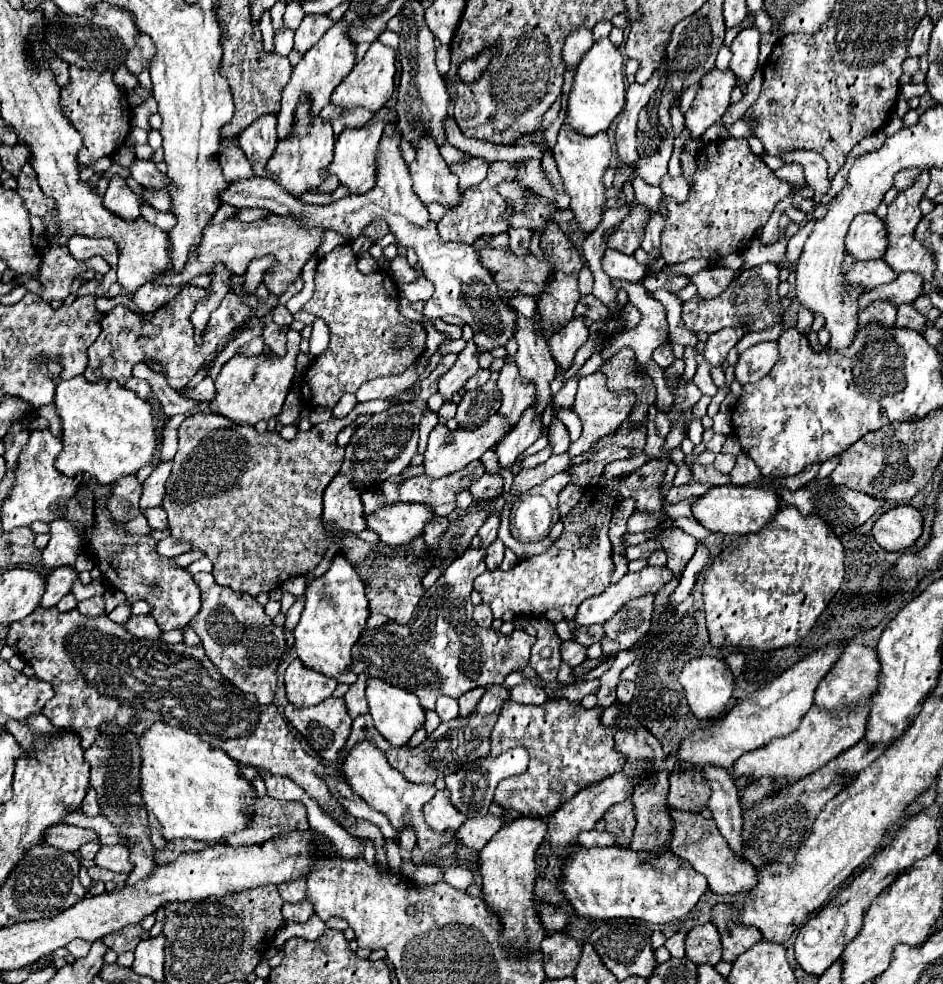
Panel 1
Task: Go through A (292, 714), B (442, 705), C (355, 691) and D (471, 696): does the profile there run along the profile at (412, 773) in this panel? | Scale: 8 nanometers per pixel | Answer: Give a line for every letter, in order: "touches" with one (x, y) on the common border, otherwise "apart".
A: touches (347, 739)
B: touches (450, 719)
C: touches (360, 715)
D: touches (476, 705)

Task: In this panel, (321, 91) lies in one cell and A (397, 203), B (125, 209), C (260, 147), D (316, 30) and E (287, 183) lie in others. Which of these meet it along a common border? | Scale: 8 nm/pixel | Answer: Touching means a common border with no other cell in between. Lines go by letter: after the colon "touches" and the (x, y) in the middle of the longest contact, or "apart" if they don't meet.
A: apart
B: apart
C: touches (276, 127)
D: touches (319, 38)
E: touches (295, 116)

